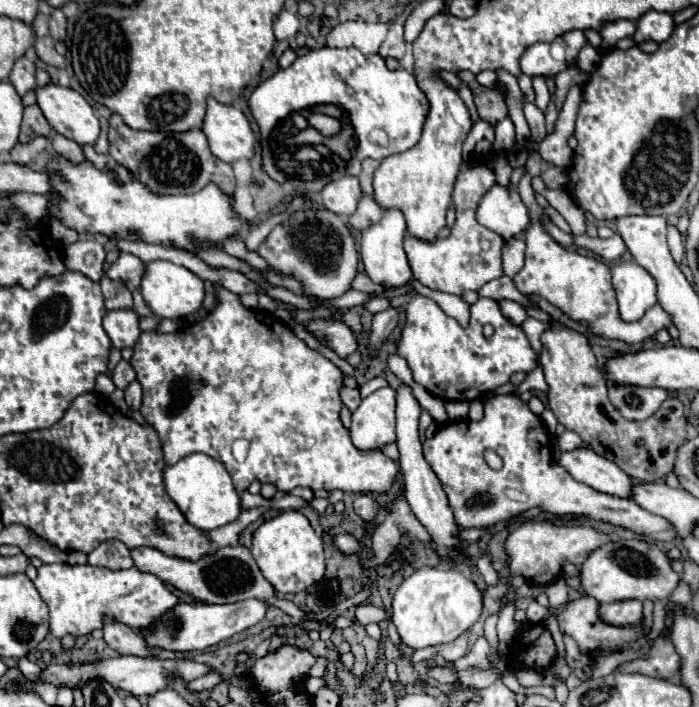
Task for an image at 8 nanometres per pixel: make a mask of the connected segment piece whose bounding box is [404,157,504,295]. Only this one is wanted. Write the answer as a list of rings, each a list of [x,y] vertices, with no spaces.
[[[474,159],[468,163],[454,185],[454,207],[456,207],[456,223],[450,229],[450,235],[446,239],[434,239],[434,241],[422,241],[418,237],[406,237],[404,251],[408,255],[408,263],[412,267],[414,277],[430,287],[444,293],[462,295],[464,291],[478,291],[484,283],[502,277],[502,245],[504,239],[486,229],[476,221],[476,209],[486,191],[496,185],[496,173],[490,169],[486,159]]]

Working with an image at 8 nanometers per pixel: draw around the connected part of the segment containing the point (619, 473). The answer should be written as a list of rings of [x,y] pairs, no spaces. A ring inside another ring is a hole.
[[[580,447],[570,453],[562,453],[560,465],[564,469],[568,469],[568,473],[572,473],[572,477],[576,481],[586,483],[600,493],[616,495],[622,499],[632,497],[634,481],[616,463],[596,455],[588,447]]]

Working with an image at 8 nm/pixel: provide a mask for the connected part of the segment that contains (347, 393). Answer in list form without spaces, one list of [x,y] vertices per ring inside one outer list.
[[[342,387],[342,391],[340,391],[340,397],[342,397],[342,401],[344,401],[344,405],[350,409],[350,411],[356,411],[356,407],[360,405],[360,393],[358,393],[358,389],[348,389],[348,387]]]

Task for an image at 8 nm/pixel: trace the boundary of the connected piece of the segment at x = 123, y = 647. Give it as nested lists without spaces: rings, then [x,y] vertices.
[[[104,615],[104,641],[116,649],[120,655],[136,655],[136,657],[148,657],[150,649],[146,645],[146,641],[134,631],[130,629],[128,625],[112,619],[112,617],[106,617]]]

